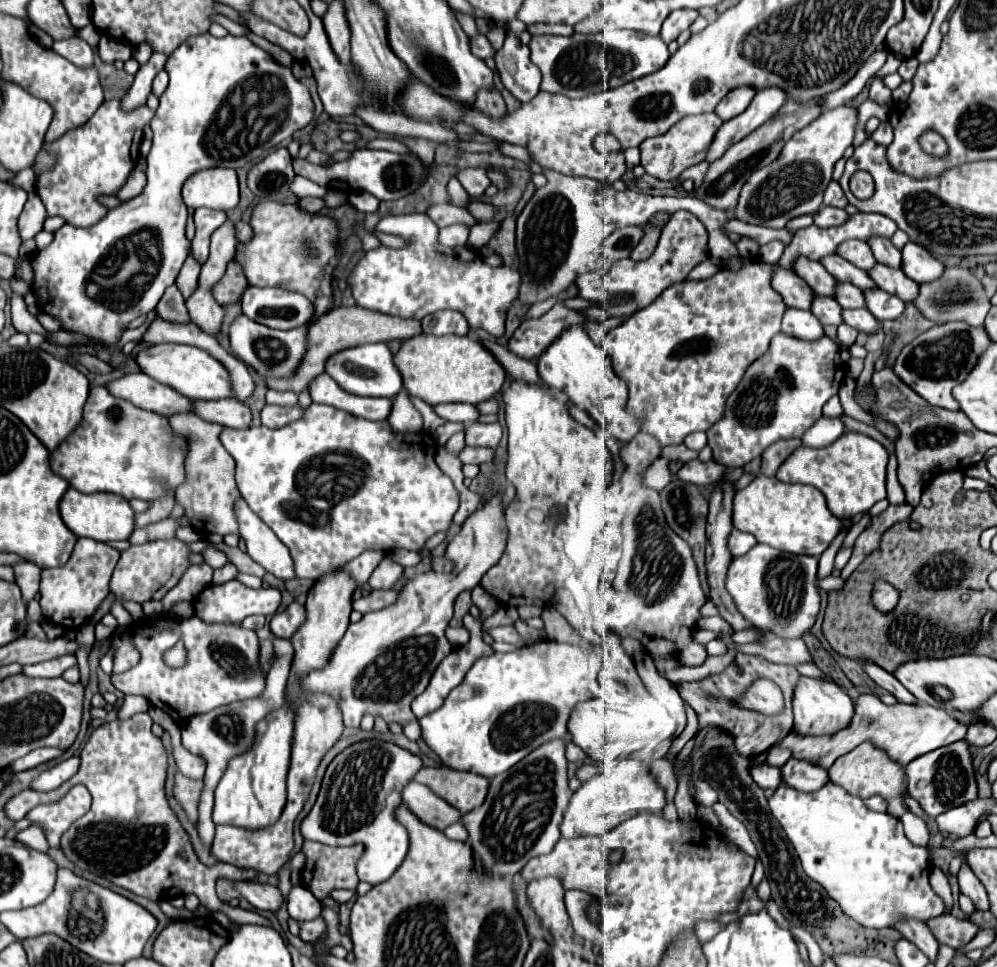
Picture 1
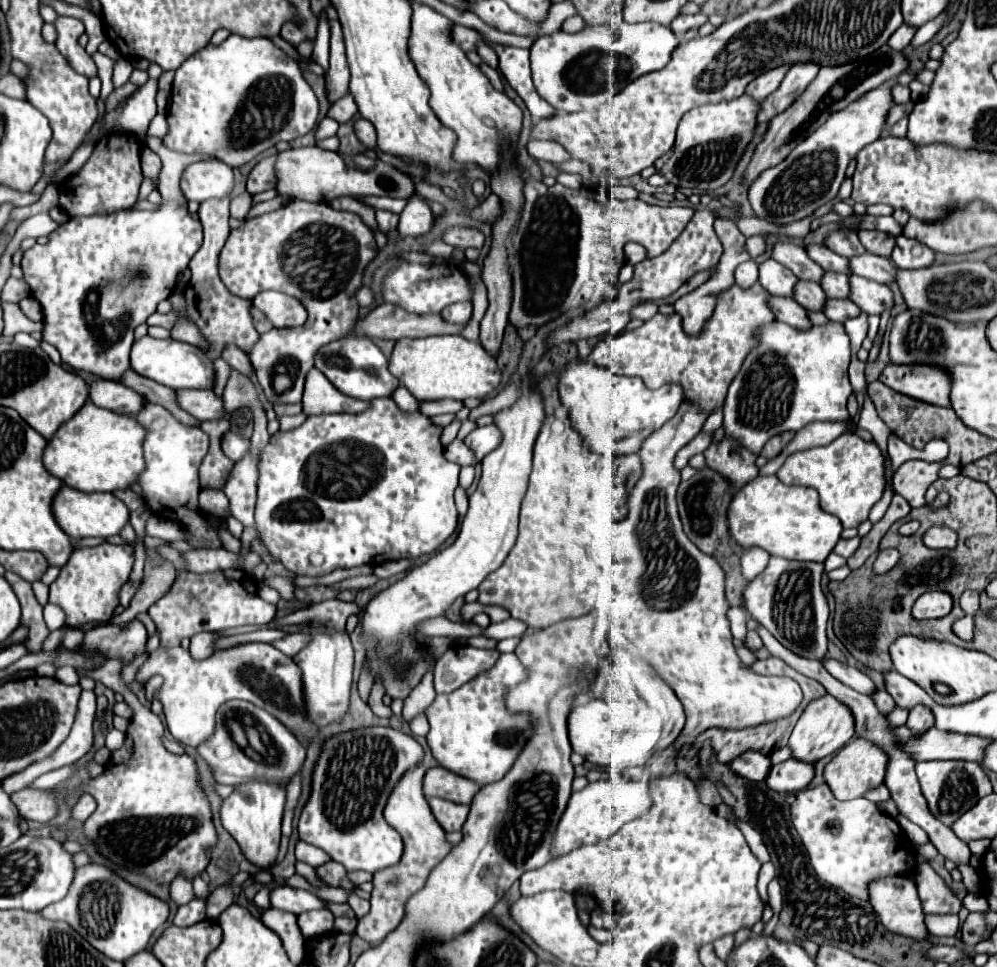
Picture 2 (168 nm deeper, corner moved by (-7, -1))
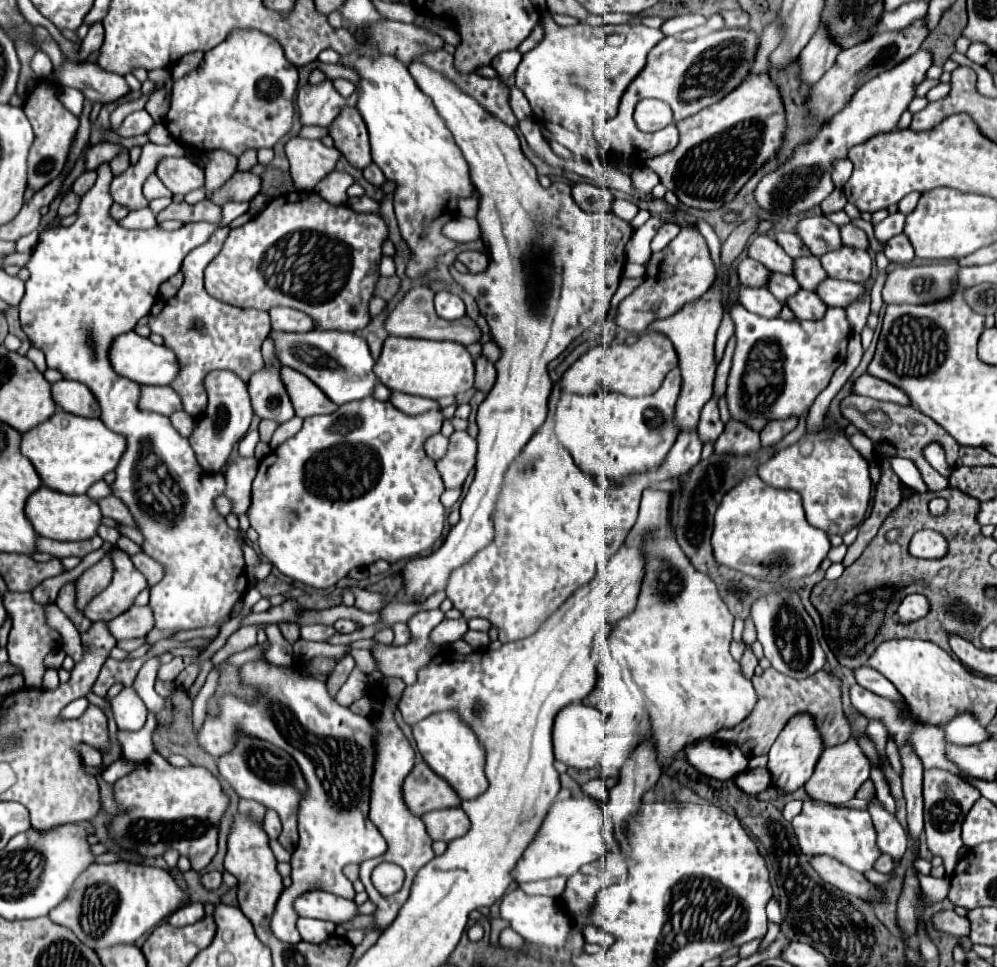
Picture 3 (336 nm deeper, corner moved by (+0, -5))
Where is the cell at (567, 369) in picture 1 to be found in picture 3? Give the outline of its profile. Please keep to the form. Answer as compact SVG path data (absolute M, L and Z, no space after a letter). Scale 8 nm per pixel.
M672 369L654 395L626 397L618 393L604 393L592 397L562 393L556 409L556 437L564 449L570 451L574 463L586 473L594 475L598 485L620 485L632 475L656 469L666 459L666 453L678 437L674 425L674 405L682 387L680 369Z

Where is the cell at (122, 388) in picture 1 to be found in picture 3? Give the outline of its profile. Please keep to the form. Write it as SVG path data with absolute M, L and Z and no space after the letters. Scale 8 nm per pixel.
M62 379L58 383L52 383L52 397L60 409L70 411L72 415L80 415L80 417L100 415L94 395L90 393L90 389L86 389L86 385L78 381Z

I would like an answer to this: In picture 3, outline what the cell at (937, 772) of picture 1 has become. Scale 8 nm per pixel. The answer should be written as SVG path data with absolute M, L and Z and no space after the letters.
M930 769L924 773L924 831L928 839L928 849L944 859L946 875L952 875L958 863L958 849L962 847L960 827L966 813L978 801L978 797L978 789L974 789L970 783L948 771Z

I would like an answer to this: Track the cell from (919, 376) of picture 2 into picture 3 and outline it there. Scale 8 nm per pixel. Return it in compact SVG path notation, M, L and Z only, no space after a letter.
M864 373L862 377L858 377L852 385L852 393L856 395L866 395L878 401L892 401L898 405L910 405L910 399L906 397L906 393L882 379L876 379L868 373Z

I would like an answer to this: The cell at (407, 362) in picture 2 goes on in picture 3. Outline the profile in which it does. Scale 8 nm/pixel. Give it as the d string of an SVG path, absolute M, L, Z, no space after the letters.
M390 335L382 345L382 353L374 365L374 373L390 391L402 391L428 399L458 395L474 385L474 361L470 353L460 343L450 341L404 339Z

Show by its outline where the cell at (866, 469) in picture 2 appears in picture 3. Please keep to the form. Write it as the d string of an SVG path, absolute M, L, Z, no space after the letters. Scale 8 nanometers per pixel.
M820 431L820 433L808 433L794 445L788 445L774 453L766 463L758 467L758 477L778 489L792 489L800 493L802 505L806 511L806 519L812 527L826 531L828 535L844 535L852 527L858 527L864 521L870 493L872 493L872 481L868 473L868 461L860 457L860 453L850 445L850 439L842 433L832 431Z

